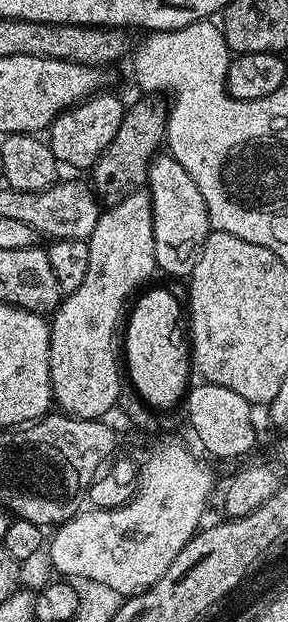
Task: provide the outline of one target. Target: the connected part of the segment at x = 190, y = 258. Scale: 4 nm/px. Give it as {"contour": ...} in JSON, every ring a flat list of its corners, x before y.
{"contour":[[160,152,152,158,145,186,153,204,153,252,156,267,167,274,176,274,186,279,193,272,201,256,201,248,212,232,209,212,205,208,205,196,201,196,197,184,193,184,193,176,189,176,189,172,185,172,185,168,181,168,181,164,177,164,177,160,167,152]]}

